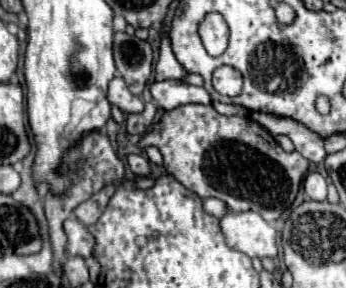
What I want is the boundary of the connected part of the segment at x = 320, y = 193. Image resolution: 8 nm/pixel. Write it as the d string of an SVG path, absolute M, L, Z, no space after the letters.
M309 173L305 183L303 183L303 189L305 189L307 197L313 201L325 201L327 199L327 181L321 173Z

